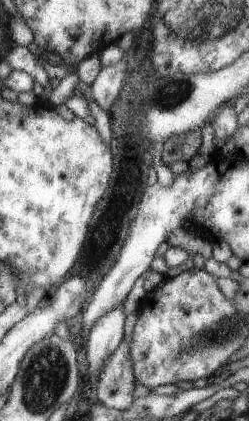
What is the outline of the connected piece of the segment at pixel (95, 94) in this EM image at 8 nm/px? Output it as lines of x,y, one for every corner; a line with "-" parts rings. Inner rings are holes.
123,52
117,63
101,67
90,84
91,98
103,111
109,113
114,108
118,94
121,91
125,67
127,67
127,53

